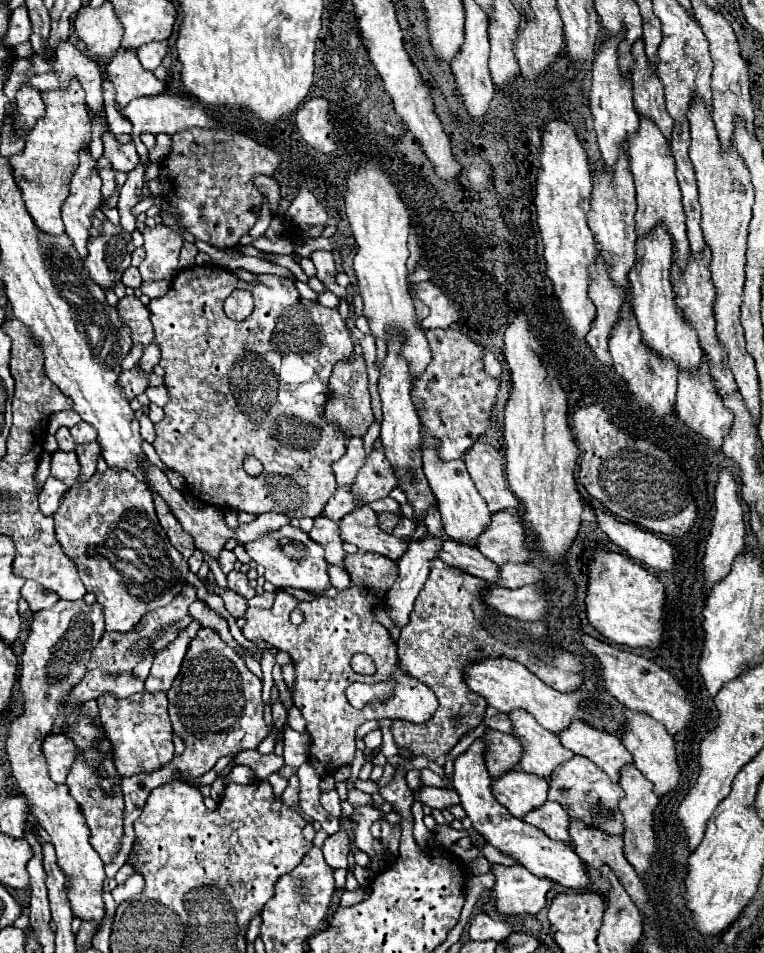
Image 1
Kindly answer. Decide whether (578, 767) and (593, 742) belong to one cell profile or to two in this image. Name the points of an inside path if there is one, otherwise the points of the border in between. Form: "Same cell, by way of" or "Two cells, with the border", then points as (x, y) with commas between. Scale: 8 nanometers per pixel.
Two cells, with the border (574, 754), (581, 755), (586, 759), (590, 759), (590, 761), (592, 761), (594, 765), (597, 765), (614, 783), (619, 783)

